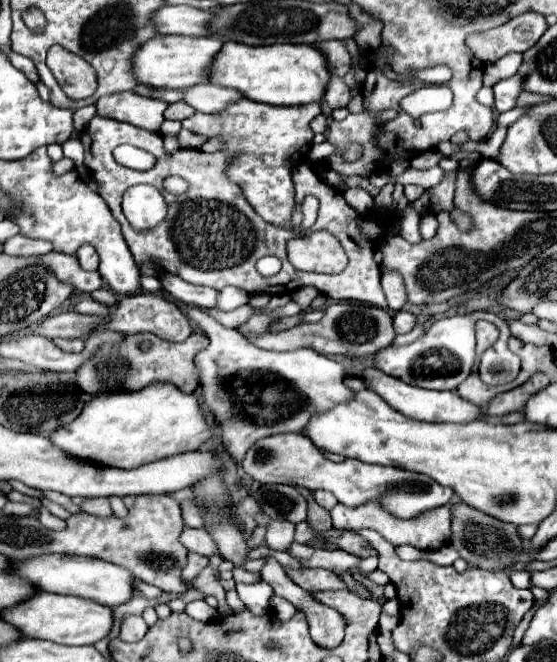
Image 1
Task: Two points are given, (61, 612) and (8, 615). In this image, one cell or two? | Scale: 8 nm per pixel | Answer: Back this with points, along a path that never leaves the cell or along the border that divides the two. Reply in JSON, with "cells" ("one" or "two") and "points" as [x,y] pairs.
{"cells":"one","points":[[36,615]]}

